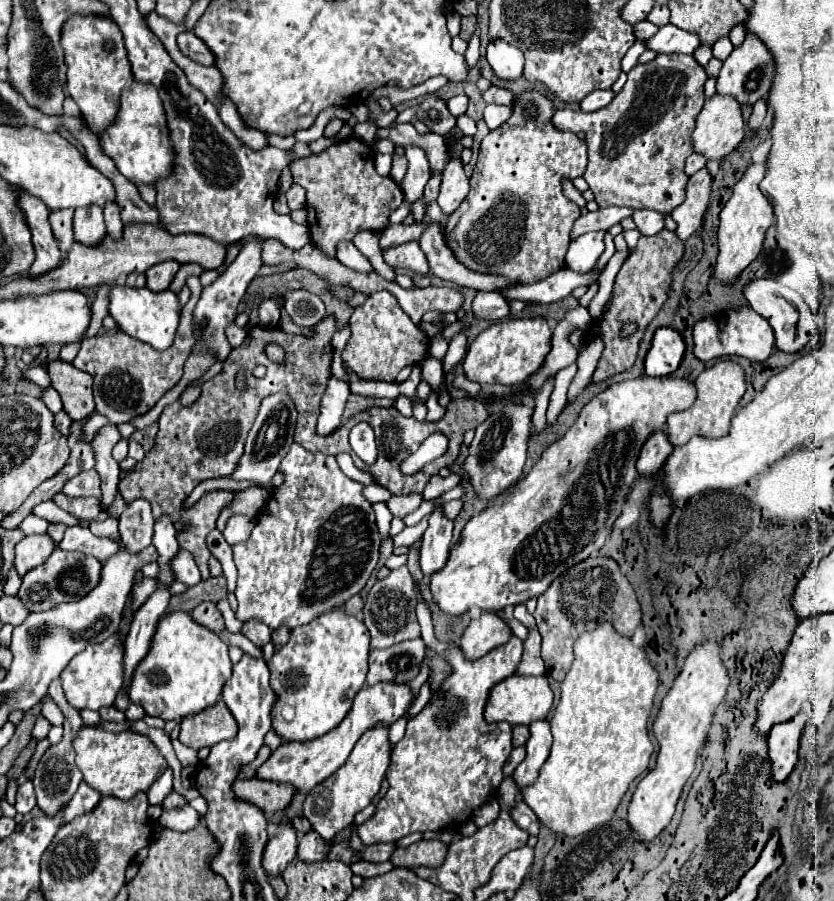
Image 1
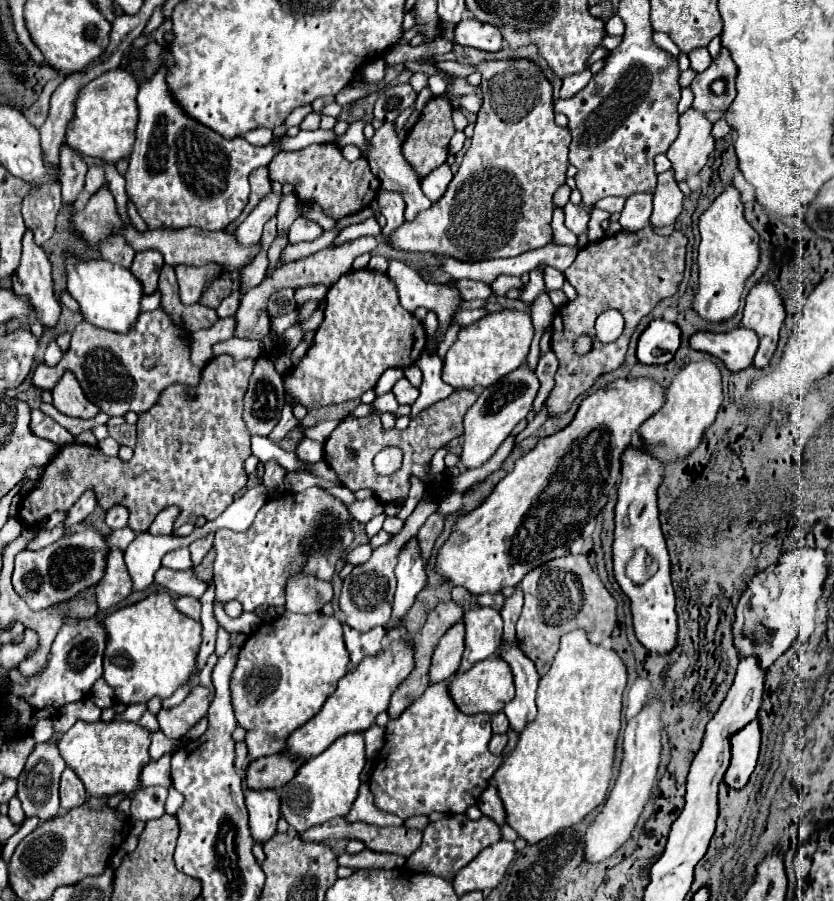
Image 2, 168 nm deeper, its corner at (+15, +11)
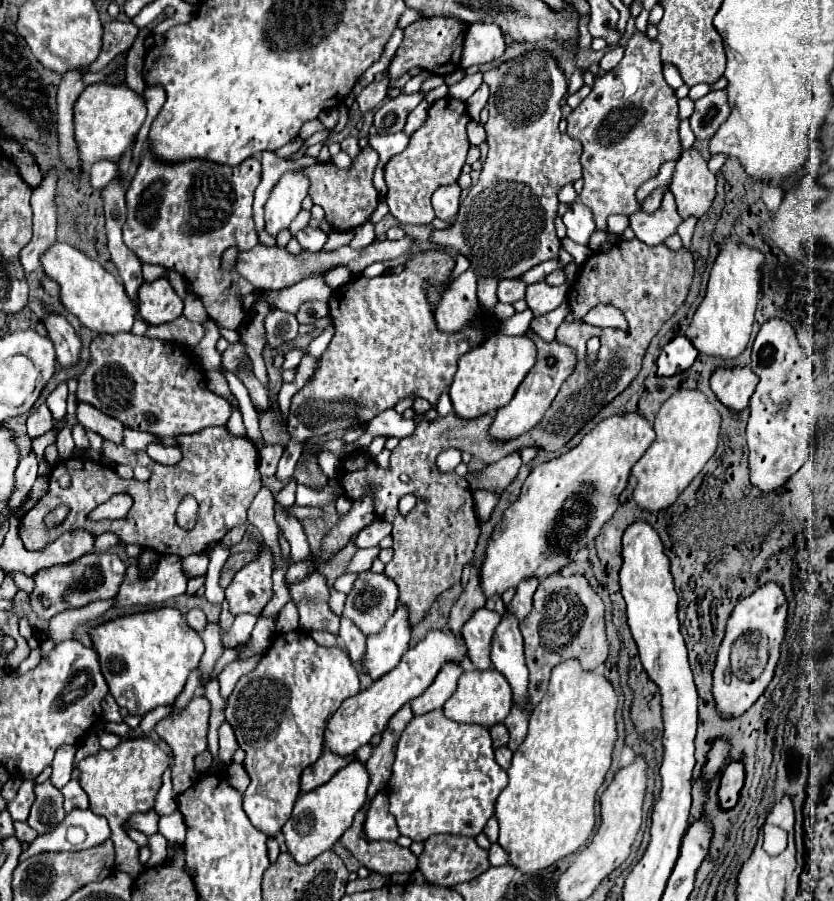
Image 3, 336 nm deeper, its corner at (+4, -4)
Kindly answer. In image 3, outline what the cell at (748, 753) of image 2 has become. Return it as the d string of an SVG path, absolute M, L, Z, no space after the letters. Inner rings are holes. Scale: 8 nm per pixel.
M731 761L725 773L721 775L721 783L719 783L719 803L723 809L731 809L739 803L743 785L745 785L745 763Z

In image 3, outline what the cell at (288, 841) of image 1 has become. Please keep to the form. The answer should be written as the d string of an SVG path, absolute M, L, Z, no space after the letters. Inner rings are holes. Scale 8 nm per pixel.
M305 631L277 633L271 641L271 647L259 659L257 667L237 681L225 709L225 719L235 729L239 747L247 753L243 765L247 767L247 773L251 777L251 785L243 793L243 809L259 831L269 837L277 837L281 833L281 827L291 817L293 803L299 795L301 771L315 763L323 751L323 733L329 717L345 699L357 693L357 667L349 659L347 651L343 651L341 647L323 647L315 643Z

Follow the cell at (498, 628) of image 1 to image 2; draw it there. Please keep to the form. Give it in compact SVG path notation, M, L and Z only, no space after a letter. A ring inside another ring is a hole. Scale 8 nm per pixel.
M458 622L452 628L448 628L448 632L440 638L432 654L428 684L432 686L442 680L448 680L460 668L462 652L464 652L464 624Z

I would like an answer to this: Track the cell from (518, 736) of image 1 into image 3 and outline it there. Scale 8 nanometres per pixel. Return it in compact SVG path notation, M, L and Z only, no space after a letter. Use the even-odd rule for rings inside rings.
M503 723L493 725L493 727L489 729L489 733L491 733L491 737L493 737L493 747L503 747L503 745L507 745L507 741L509 741L509 731L507 731L507 727L503 727Z

